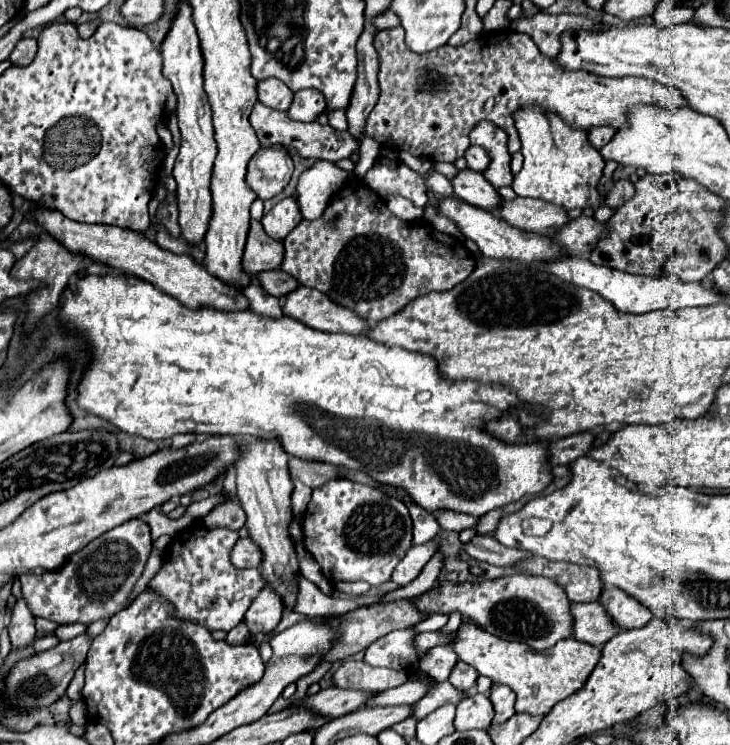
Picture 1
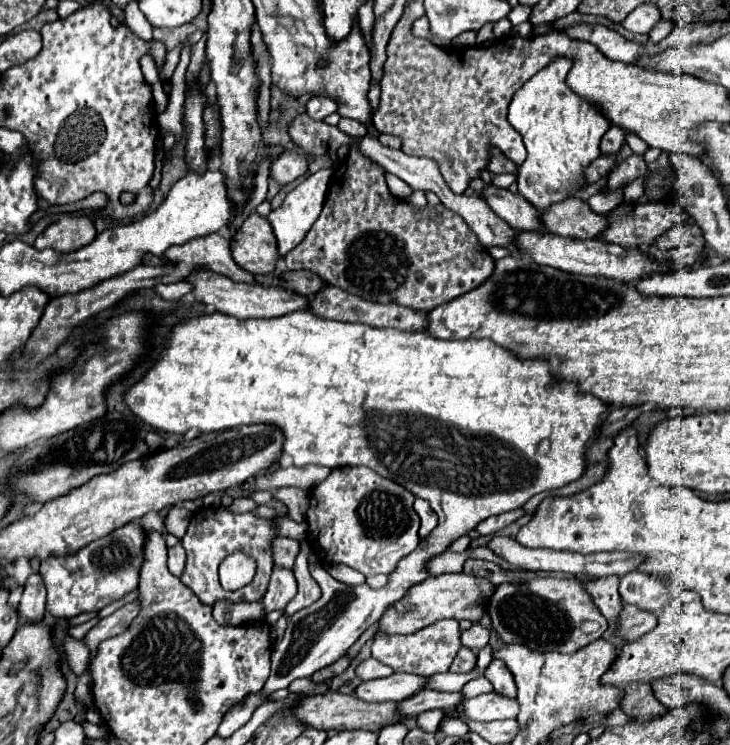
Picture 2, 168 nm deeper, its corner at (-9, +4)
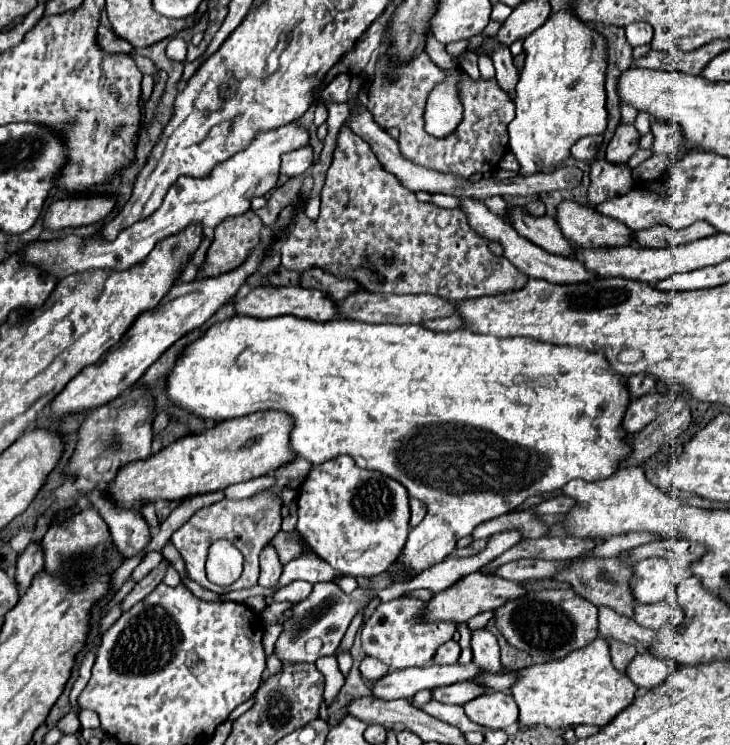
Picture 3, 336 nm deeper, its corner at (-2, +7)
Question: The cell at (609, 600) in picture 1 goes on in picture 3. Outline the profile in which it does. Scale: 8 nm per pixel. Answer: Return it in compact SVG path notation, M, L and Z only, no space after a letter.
M647 558L633 566L631 590L635 602L651 604L665 598L675 588L669 562L665 558Z

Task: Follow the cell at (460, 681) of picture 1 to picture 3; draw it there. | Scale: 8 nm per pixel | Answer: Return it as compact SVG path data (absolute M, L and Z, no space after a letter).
M449 640L449 642L445 642L443 646L439 646L433 662L435 662L435 664L457 664L459 654L461 654L459 644L457 644L455 640Z

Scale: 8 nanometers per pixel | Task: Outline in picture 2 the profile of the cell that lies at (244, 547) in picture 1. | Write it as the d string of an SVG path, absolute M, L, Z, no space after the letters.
M276 537L272 541L272 551L274 551L274 563L276 565L292 569L294 559L296 559L296 555L300 551L300 545L298 545L298 541L288 539L288 537Z

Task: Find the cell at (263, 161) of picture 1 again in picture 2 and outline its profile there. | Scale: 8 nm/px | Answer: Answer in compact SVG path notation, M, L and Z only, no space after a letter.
M284 151L272 163L272 179L276 179L282 185L298 179L306 171L308 171L308 159L300 153L294 153L294 151Z

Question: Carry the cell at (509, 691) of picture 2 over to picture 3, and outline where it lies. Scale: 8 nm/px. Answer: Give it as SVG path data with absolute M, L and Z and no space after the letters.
M481 628L473 632L471 636L471 650L473 650L473 664L487 674L499 674L501 672L501 660L499 660L499 646L497 638Z

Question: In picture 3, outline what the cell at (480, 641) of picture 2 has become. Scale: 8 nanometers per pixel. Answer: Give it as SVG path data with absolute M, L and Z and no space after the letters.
M481 612L481 614L477 614L477 616L473 616L469 622L467 622L467 626L469 626L469 632L475 632L475 628L483 628L493 616L491 616L493 612Z

